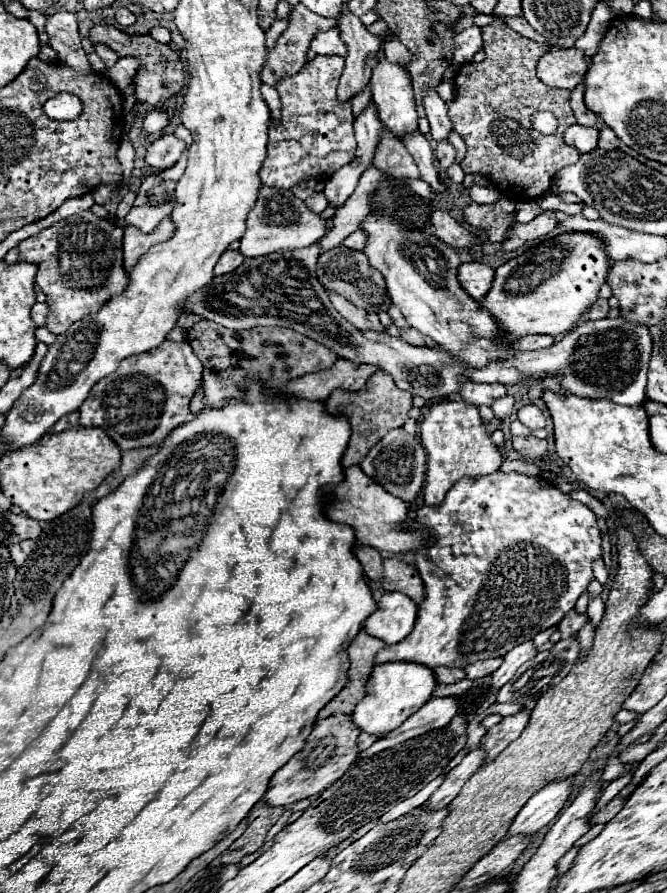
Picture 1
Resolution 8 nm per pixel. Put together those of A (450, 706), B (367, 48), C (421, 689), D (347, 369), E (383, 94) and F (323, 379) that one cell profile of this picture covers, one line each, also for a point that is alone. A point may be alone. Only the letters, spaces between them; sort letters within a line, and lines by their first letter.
A
B
C
D F
E

